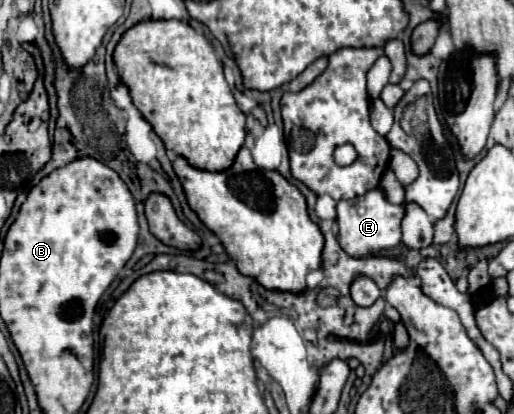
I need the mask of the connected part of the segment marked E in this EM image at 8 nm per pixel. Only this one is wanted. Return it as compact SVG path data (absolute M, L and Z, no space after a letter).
M376 188L370 190L368 194L352 200L340 200L336 204L336 222L338 222L338 242L340 246L356 256L374 256L374 254L384 254L388 248L394 248L402 240L402 230L400 222L404 218L404 206L394 206L390 204L384 194Z

